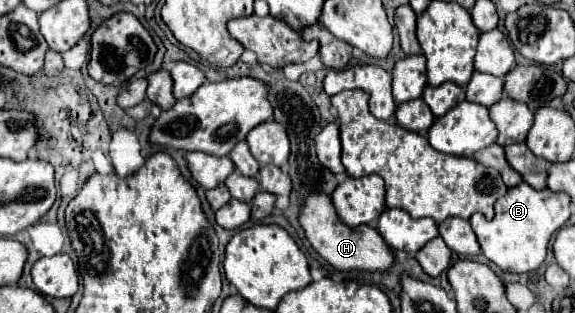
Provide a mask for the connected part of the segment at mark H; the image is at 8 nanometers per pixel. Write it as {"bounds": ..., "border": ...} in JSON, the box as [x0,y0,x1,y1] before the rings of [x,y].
{"bounds":[299,193,393,271],"border":[[[313,193],[303,199],[303,207],[299,211],[299,225],[305,231],[307,241],[311,247],[335,269],[339,271],[383,271],[391,267],[393,255],[387,243],[381,239],[381,235],[369,227],[347,227],[341,219],[337,219],[337,211],[333,207],[333,201],[329,195]]]}

